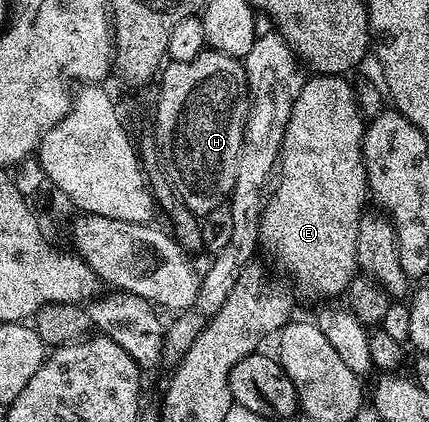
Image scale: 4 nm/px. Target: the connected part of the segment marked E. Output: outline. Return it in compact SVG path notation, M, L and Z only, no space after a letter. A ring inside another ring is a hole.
M336 74L306 77L303 88L291 108L285 139L281 145L281 161L275 185L265 200L261 216L260 241L269 245L277 262L293 274L307 293L322 294L325 300L344 295L349 281L358 273L355 236L359 236L359 220L366 209L367 183L361 159L361 141L366 119L361 119L361 106L350 79Z

